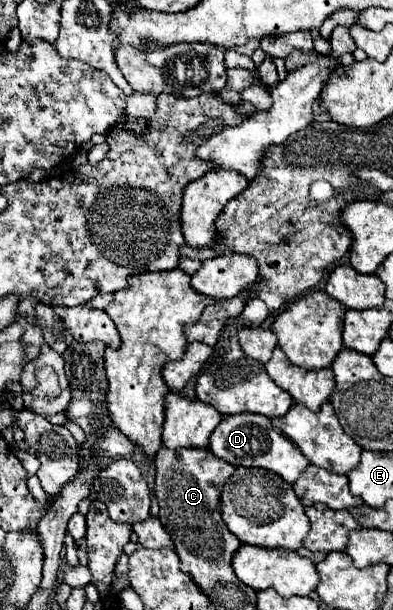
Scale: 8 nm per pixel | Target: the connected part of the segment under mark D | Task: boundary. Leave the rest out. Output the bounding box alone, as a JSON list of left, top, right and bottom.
[209,413,309,483]

